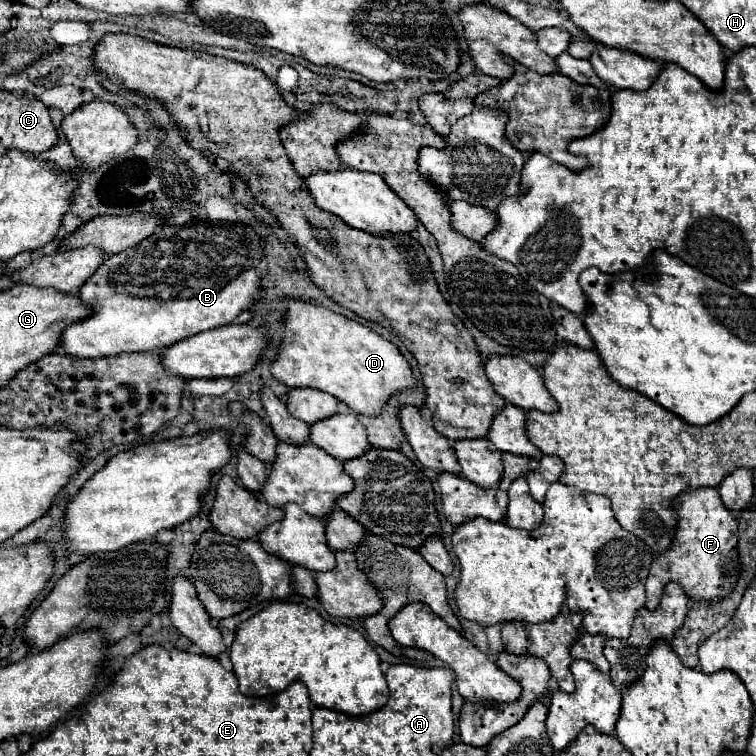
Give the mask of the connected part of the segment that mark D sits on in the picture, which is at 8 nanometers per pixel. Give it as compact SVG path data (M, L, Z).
M287 299L285 339L271 373L287 387L311 387L333 395L361 415L377 417L381 407L399 391L415 389L415 377L407 359L373 329L309 301Z

